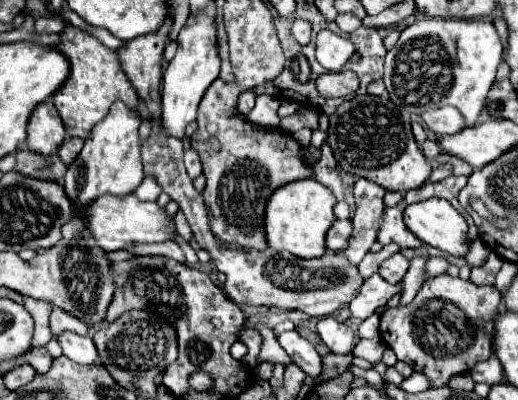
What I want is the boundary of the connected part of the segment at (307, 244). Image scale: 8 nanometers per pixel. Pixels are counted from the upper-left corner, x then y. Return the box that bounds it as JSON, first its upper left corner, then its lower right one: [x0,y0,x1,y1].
[265,179,337,259]

